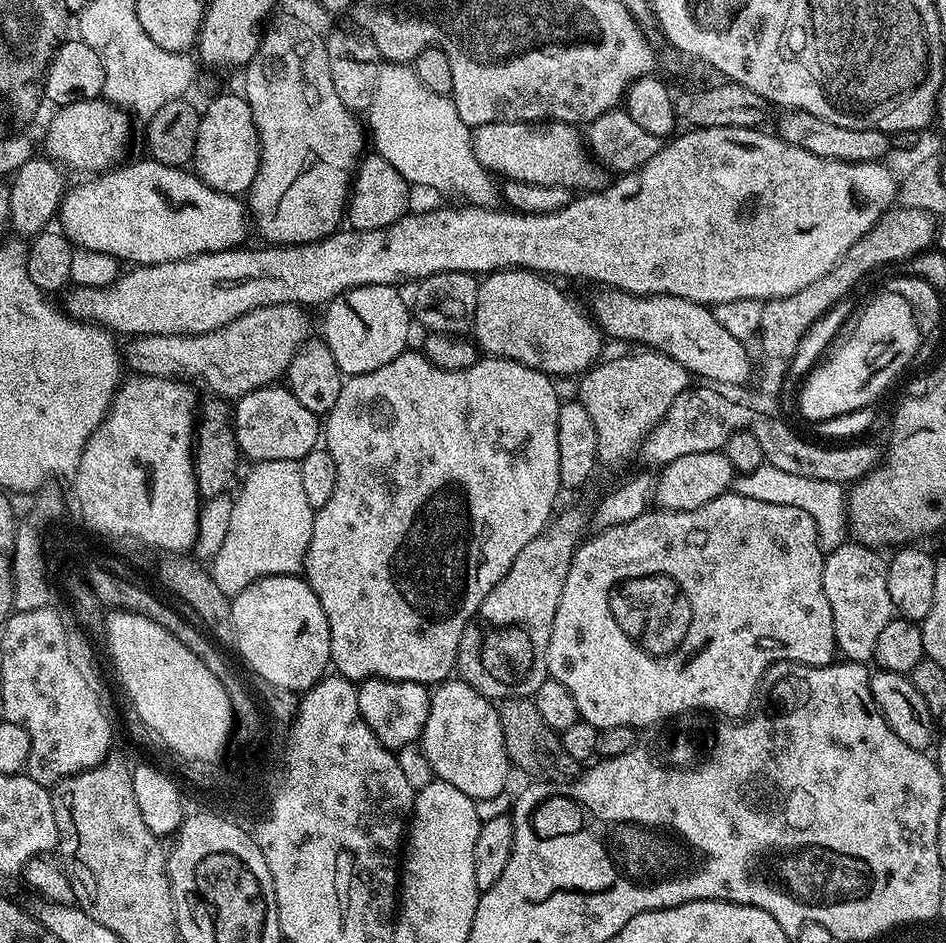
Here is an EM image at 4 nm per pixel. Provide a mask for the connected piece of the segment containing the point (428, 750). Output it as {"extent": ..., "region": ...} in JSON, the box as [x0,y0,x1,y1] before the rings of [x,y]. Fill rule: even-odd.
{"extent":[418,678,509,801],"region":[[[449,678],[431,693],[432,701],[418,741],[433,768],[435,779],[458,786],[474,801],[492,799],[509,787],[508,751],[502,738],[502,722],[497,705],[478,694],[474,686],[459,678]]]}

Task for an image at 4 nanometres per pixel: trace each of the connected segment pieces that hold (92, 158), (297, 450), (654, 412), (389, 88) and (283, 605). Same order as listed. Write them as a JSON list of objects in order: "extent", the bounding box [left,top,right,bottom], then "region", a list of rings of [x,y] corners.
[{"extent":[44,98,132,174],"region":[[[103,98],[83,100],[55,109],[52,121],[44,132],[44,148],[49,157],[65,169],[77,168],[80,174],[99,174],[125,159],[128,139],[132,136],[129,113]]]},{"extent":[232,386,322,462],"region":[[[284,386],[259,388],[239,397],[234,404],[232,425],[236,431],[236,441],[241,453],[253,462],[261,460],[295,460],[299,462],[306,454],[310,454],[310,450],[318,447],[322,440],[321,417],[315,412],[306,410],[306,406],[302,406],[302,402],[298,402],[298,398],[294,398],[294,394]]]},{"extent":[578,350,690,468],"region":[[[636,350],[633,356],[620,356],[617,360],[597,362],[579,377],[578,399],[586,406],[586,414],[594,422],[598,434],[597,461],[608,468],[616,468],[635,457],[640,445],[670,410],[674,398],[690,386],[687,368],[661,352]]]},{"extent":[367,62,482,196],"region":[[[395,62],[381,67],[367,116],[370,140],[376,143],[375,151],[386,158],[409,185],[421,184],[440,192],[457,192],[460,196],[471,194],[482,175],[481,164],[472,148],[473,133],[462,122],[451,99],[434,94],[434,90],[426,90],[412,67]]]},{"extent":[231,576,332,694],"region":[[[263,576],[237,594],[231,603],[234,647],[236,646],[241,658],[266,683],[276,687],[273,689],[283,690],[288,694],[303,694],[324,679],[332,663],[330,626],[326,618],[326,610],[322,610],[307,579],[300,576]]]}]

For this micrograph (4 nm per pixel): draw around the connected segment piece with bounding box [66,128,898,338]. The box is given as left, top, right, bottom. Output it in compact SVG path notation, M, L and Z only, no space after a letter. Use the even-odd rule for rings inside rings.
M692 128L691 130L684 130L679 134L673 135L659 150L658 154L654 154L654 158L650 158L650 162L646 162L642 167L636 169L635 172L626 172L615 177L616 184L609 183L603 190L589 191L587 194L577 195L568 206L552 213L528 213L519 212L515 210L505 210L506 212L499 212L496 208L436 208L433 212L428 212L425 216L412 216L413 214L406 214L398 222L394 222L385 228L378 230L362 230L357 232L355 230L337 230L331 236L327 236L325 240L315 240L309 244L290 244L287 246L260 246L264 248L248 249L248 246L241 246L239 248L231 248L230 250L222 250L221 252L203 252L197 256L191 256L185 260L175 260L174 262L166 262L165 264L145 264L143 266L133 267L132 272L117 275L116 283L108 284L104 288L81 288L79 286L73 287L67 293L68 308L66 307L67 315L73 316L76 320L86 320L89 324L99 324L101 328L107 328L113 334L119 334L124 338L131 338L134 336L157 336L158 334L166 334L167 336L200 336L204 332L213 332L222 326L226 326L230 322L234 322L242 314L246 314L255 308L265 308L266 306L274 306L275 304L299 304L301 306L313 306L312 304L320 304L319 306L327 305L329 300L334 299L338 294L342 294L351 288L358 286L370 286L371 284L391 284L393 286L405 286L411 282L419 282L430 275L436 275L439 272L468 272L473 274L487 274L490 272L499 272L501 270L527 270L530 272L539 272L547 274L552 278L561 278L560 276L573 276L576 280L593 280L594 283L600 284L596 286L607 286L609 289L618 292L628 292L632 296L677 296L678 298L686 298L695 304L703 304L705 306L717 306L719 304L726 304L734 302L736 299L756 299L763 302L770 300L777 300L778 298L786 298L790 294L798 294L798 290L802 290L806 286L810 286L810 282L818 282L818 278L822 278L832 268L835 268L840 259L843 258L850 250L850 246L854 246L854 242L858 242L858 238L862 238L870 231L881 216L897 203L897 187L898 176L887 168L887 163L868 160L865 164L851 164L848 160L827 160L825 156L815 156L810 150L799 148L793 144L786 144L780 139L779 135L768 133L768 130L761 130L759 128Z

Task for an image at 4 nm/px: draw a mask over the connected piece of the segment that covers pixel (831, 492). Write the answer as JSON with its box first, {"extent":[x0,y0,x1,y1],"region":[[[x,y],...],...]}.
{"extent":[738,463,849,553],"region":[[[765,463],[758,466],[758,470],[745,472],[739,477],[738,491],[742,496],[758,498],[758,502],[774,502],[778,506],[798,506],[798,510],[806,510],[806,514],[814,518],[820,547],[825,553],[838,550],[838,546],[842,546],[849,539],[845,485],[822,482],[818,478],[802,478],[799,474],[789,474],[786,470],[778,470],[778,466]]]}

